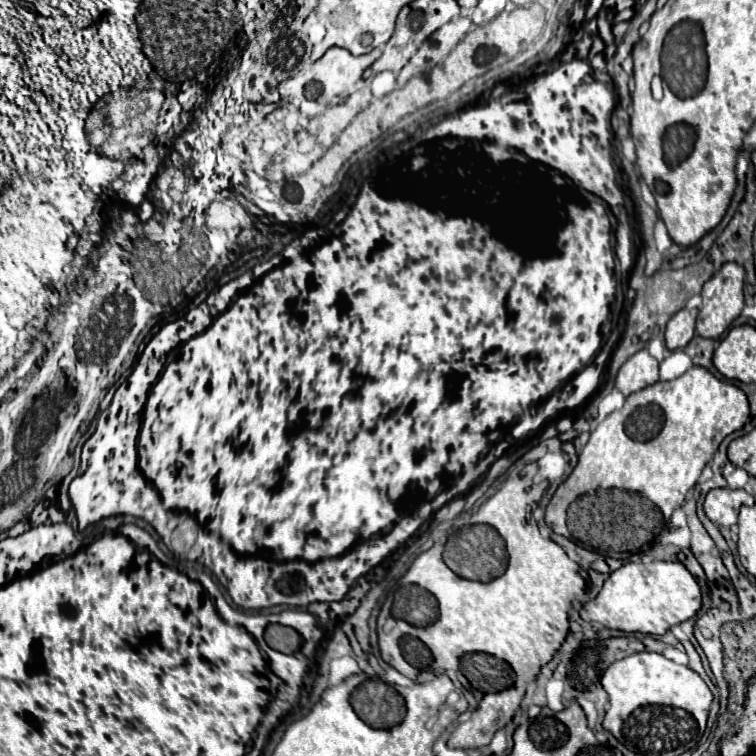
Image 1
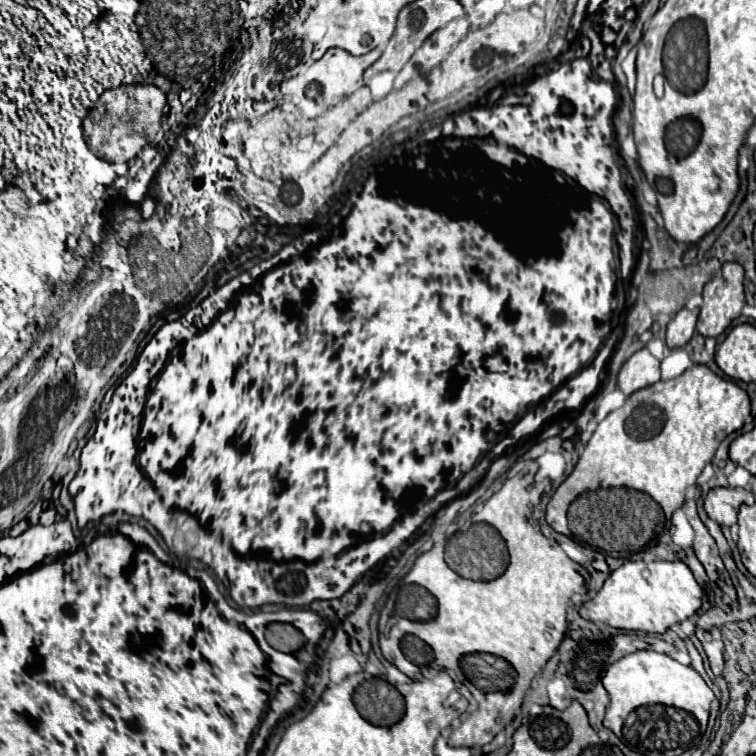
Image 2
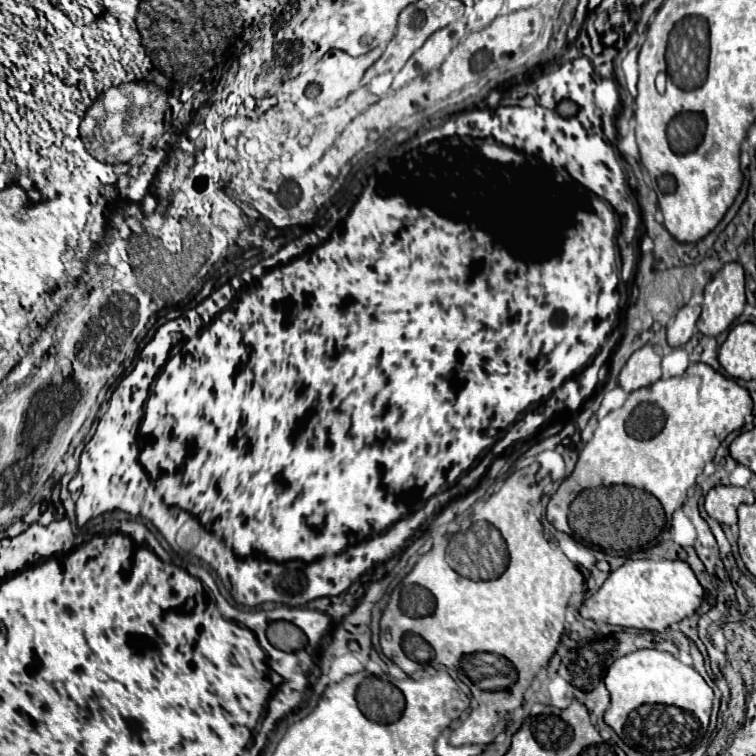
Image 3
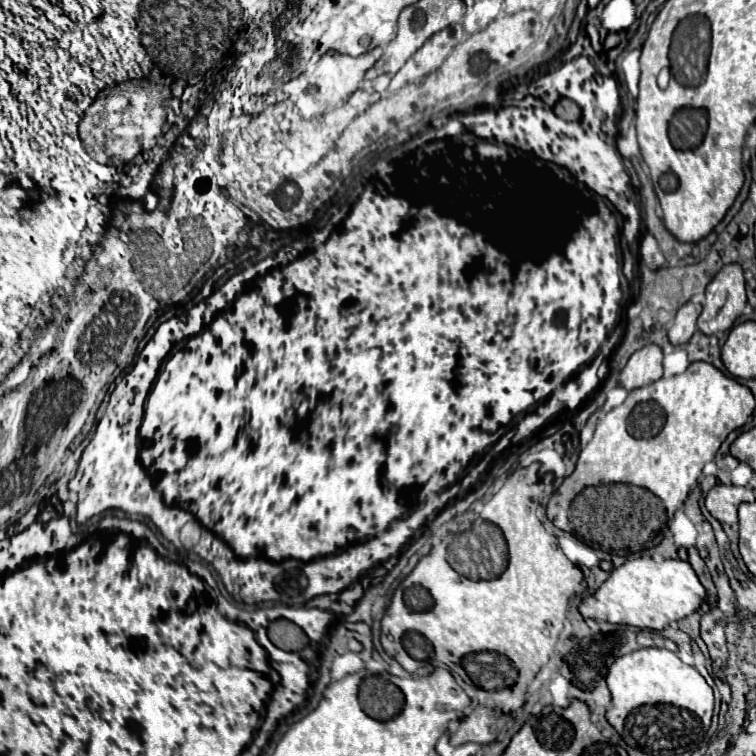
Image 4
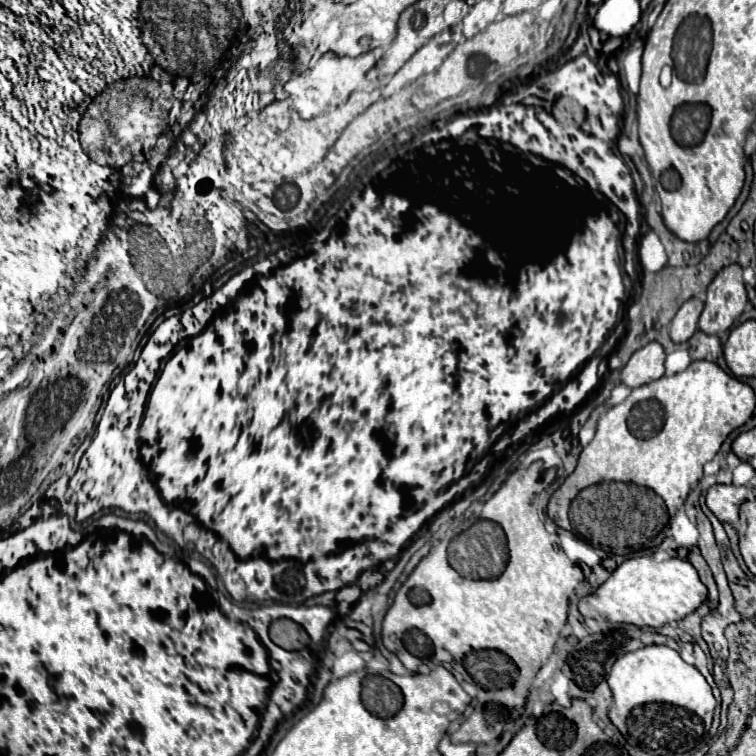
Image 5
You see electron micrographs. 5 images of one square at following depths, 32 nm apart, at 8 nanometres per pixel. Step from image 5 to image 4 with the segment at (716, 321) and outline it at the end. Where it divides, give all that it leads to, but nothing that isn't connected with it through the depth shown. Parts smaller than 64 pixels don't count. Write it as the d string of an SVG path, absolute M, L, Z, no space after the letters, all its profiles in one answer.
M740 264L724 266L706 288L704 310L698 318L698 330L712 336L732 328L746 306L746 288Z

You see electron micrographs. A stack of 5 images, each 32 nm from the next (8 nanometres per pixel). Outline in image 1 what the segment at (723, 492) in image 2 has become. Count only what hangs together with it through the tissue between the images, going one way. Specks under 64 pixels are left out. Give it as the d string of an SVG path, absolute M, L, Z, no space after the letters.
M714 488L708 492L704 500L704 512L706 516L718 524L730 528L738 522L738 510L740 506L752 506L754 498L746 490L730 490L730 488Z

